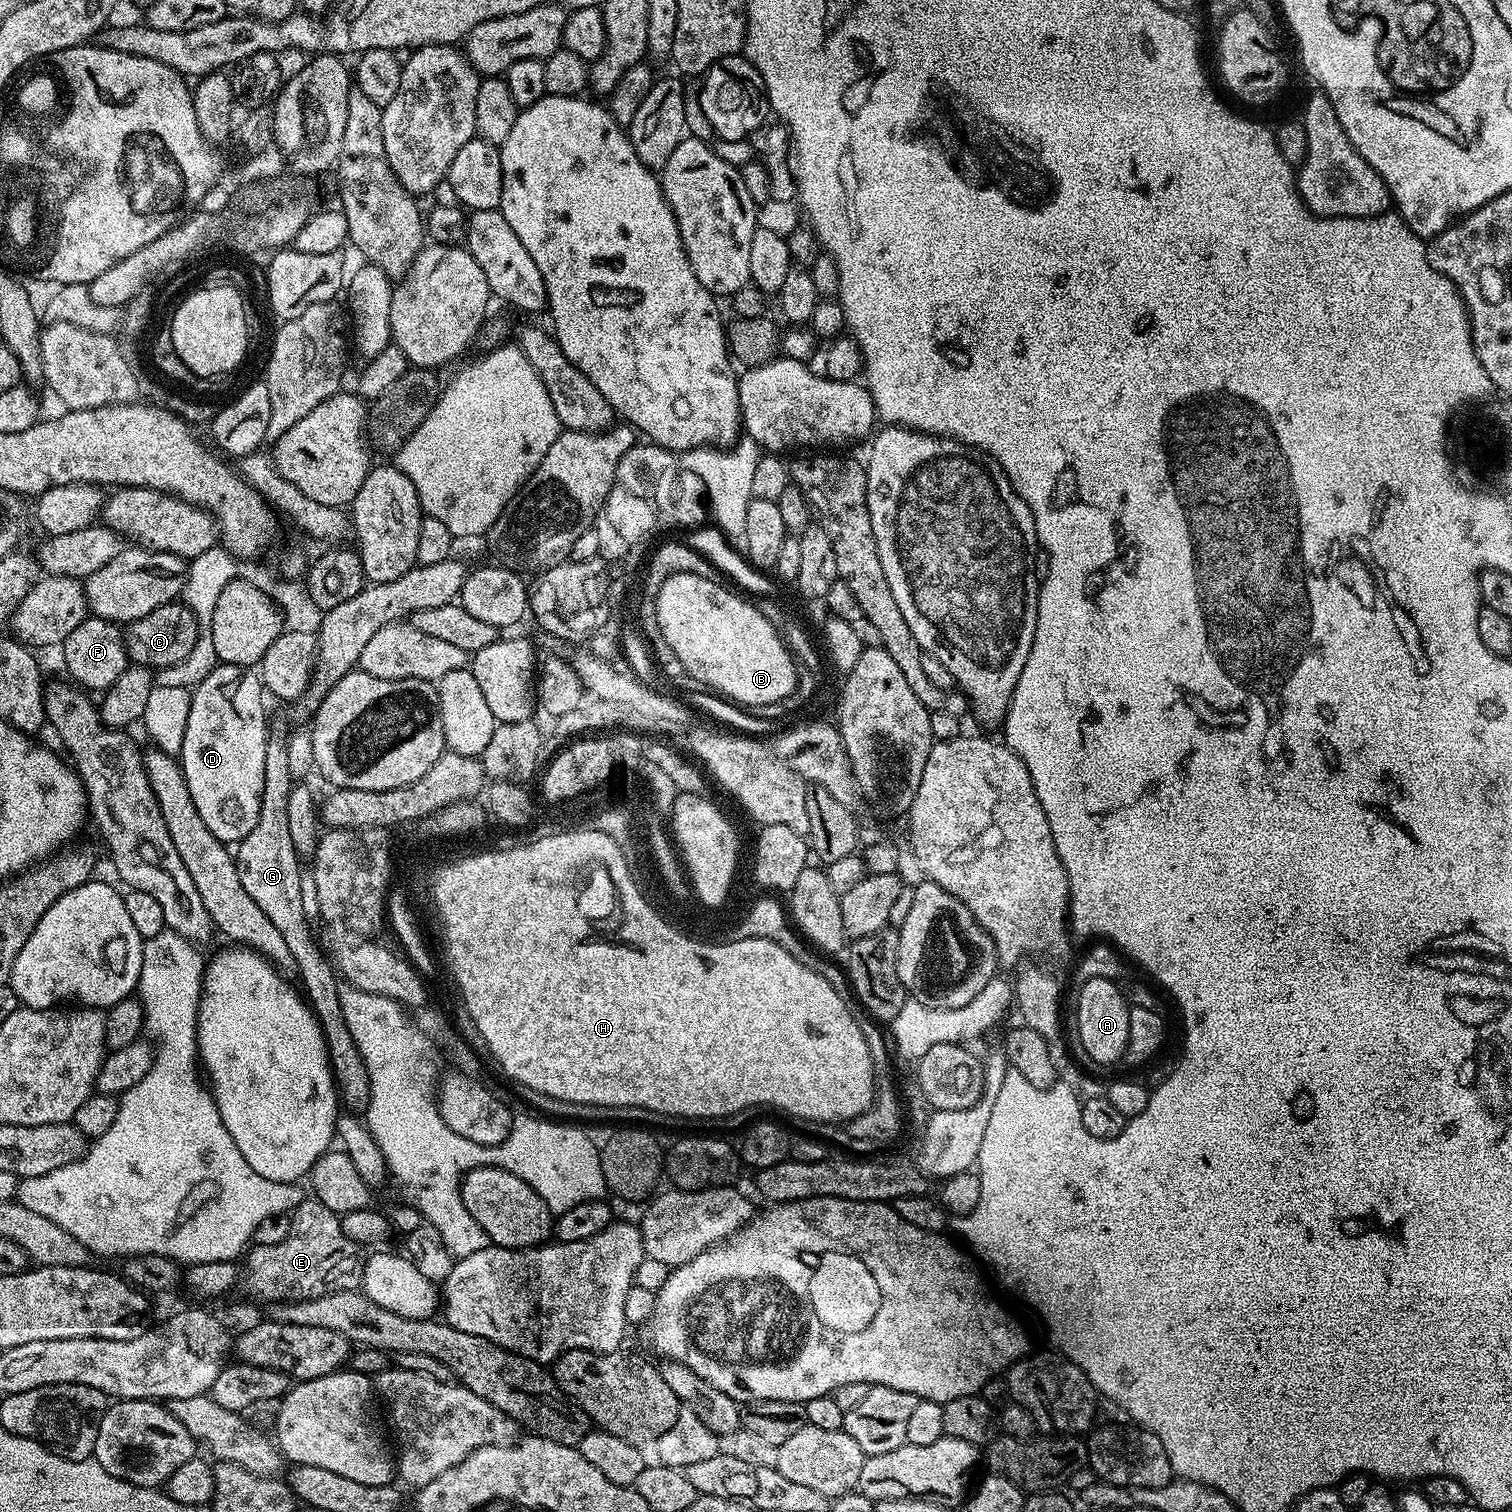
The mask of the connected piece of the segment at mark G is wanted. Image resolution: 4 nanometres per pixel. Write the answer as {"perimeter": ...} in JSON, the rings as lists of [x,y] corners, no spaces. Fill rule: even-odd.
{"perimeter":[[[282,720],[269,721],[265,769],[263,771],[262,801],[258,812],[257,825],[249,834],[235,845],[236,869],[238,879],[242,882],[246,894],[258,902],[262,914],[278,926],[290,954],[294,957],[297,979],[301,980],[307,1003],[319,1022],[323,1032],[324,1044],[327,1046],[328,1062],[331,1066],[333,1081],[337,1086],[341,1103],[347,1111],[358,1114],[365,1111],[369,1104],[370,1081],[366,1073],[365,1060],[357,1048],[357,1044],[346,1025],[342,1012],[339,979],[335,967],[329,957],[320,950],[314,942],[308,925],[310,920],[302,905],[301,880],[303,871],[300,870],[300,856],[293,848],[288,848],[290,824],[287,817],[287,799],[294,783],[287,765],[288,745],[287,736],[290,728]]]}

